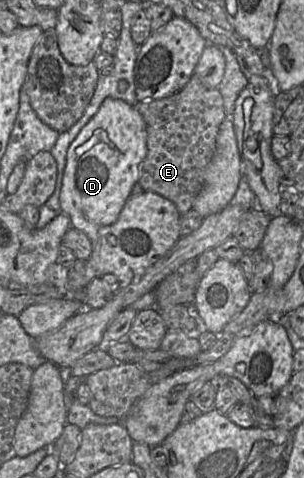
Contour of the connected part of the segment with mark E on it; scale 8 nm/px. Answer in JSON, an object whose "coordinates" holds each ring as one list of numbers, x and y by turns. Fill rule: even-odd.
{"coordinates":[[196,74,175,94,158,100,138,102,134,108,142,115,147,132,147,155,140,168,138,184,172,201,180,214,193,208,193,202,203,187,206,169,214,155,219,127,227,114,218,88,205,86]]}

